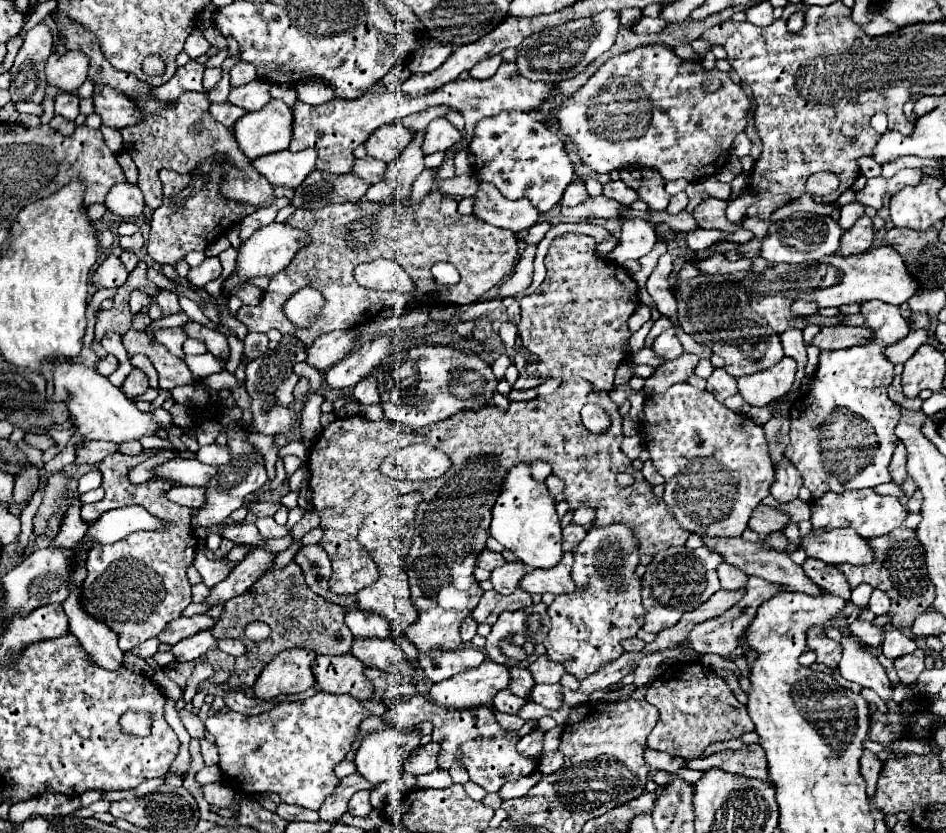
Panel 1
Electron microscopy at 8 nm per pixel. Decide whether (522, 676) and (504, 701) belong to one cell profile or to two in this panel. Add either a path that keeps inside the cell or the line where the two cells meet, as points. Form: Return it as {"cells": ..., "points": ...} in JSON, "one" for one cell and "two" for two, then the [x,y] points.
{"cells":"two","points":[[508,688],[514,695],[516,695],[516,697],[521,697],[522,699],[525,699],[527,702]]}

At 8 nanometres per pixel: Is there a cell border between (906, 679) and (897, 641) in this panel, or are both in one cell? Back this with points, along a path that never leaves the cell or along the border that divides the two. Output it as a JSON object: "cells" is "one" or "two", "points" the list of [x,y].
{"cells":"two","points":[[893,662],[896,659],[899,659],[900,657],[904,657],[904,655],[913,653],[917,649],[915,640]]}

